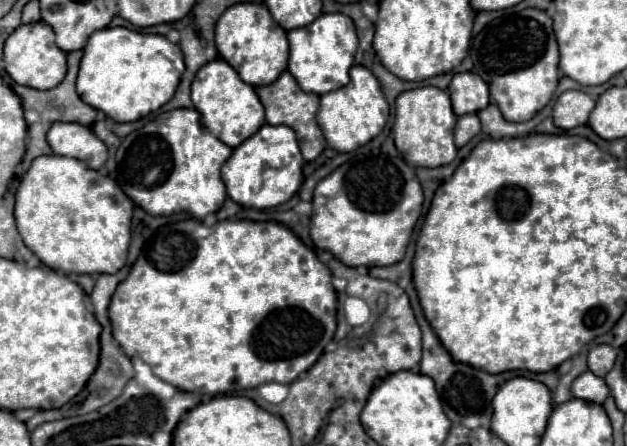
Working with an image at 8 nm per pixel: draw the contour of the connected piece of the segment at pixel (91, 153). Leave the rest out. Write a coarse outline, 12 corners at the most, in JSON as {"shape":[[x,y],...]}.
{"shape":[[53,124],[47,142],[55,154],[95,170],[107,146],[83,124]]}

